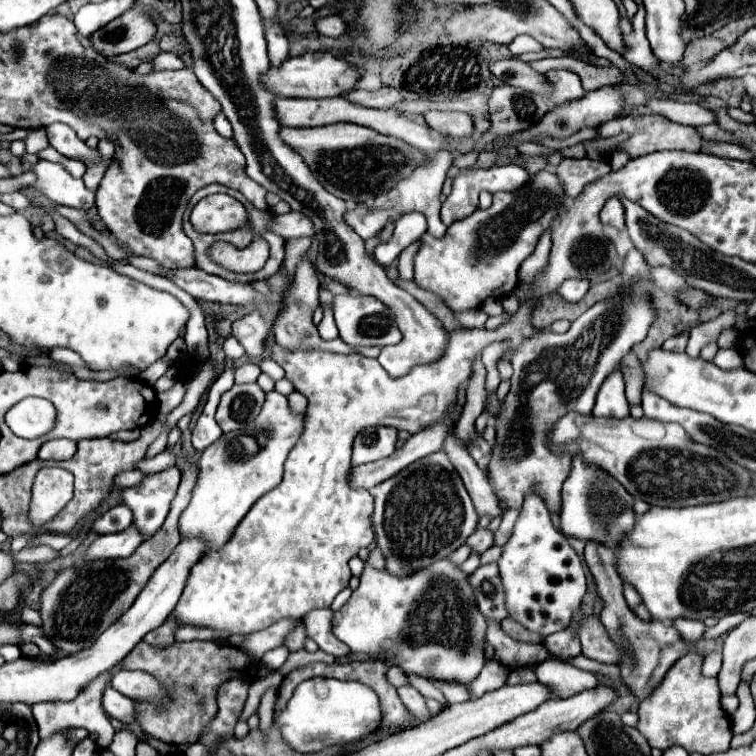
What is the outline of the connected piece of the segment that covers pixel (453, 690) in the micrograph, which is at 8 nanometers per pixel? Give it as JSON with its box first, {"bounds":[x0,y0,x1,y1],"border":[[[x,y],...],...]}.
{"bounds":[435,683,471,703],"border":[[[435,683],[435,685],[443,691],[443,695],[449,703],[461,703],[461,701],[471,699],[465,685],[455,685],[455,683]]]}

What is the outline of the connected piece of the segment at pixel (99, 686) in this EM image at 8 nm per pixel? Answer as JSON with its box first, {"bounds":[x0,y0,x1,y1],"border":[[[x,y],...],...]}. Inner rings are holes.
{"bounds":[33,663,123,749],"border":[[[117,663],[113,669],[101,673],[101,675],[99,675],[95,681],[91,681],[91,683],[87,685],[87,689],[81,691],[79,697],[73,699],[73,701],[35,703],[35,705],[33,705],[33,717],[35,717],[35,721],[37,721],[37,725],[39,725],[39,737],[41,737],[41,739],[47,739],[47,737],[51,737],[53,733],[57,733],[59,729],[83,727],[83,729],[87,729],[89,733],[95,733],[95,735],[97,735],[95,743],[97,743],[99,749],[107,749],[107,747],[111,745],[111,739],[113,739],[115,731],[113,731],[113,725],[111,725],[109,717],[107,717],[105,711],[103,711],[103,703],[101,703],[101,699],[103,699],[103,691],[105,691],[105,687],[111,683],[113,673],[115,673],[115,671],[121,671],[121,669],[123,669],[123,663]]]}

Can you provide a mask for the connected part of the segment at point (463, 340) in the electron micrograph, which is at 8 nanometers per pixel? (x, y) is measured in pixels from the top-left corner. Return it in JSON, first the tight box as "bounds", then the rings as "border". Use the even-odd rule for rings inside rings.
{"bounds":[175,303,531,633],"border":[[[531,303],[519,307],[519,311],[511,317],[511,321],[495,331],[487,329],[459,329],[459,333],[451,333],[451,341],[447,345],[445,357],[431,365],[419,365],[411,369],[405,377],[391,379],[377,359],[367,359],[363,355],[351,353],[331,353],[323,349],[285,349],[275,341],[267,341],[269,355],[275,363],[285,369],[285,377],[293,383],[293,387],[309,399],[307,405],[307,425],[303,437],[291,449],[285,461],[283,481],[265,493],[241,519],[235,527],[227,545],[219,549],[211,549],[201,557],[201,561],[191,569],[185,591],[175,607],[175,615],[183,621],[183,625],[201,625],[213,629],[227,629],[231,633],[253,633],[267,629],[279,619],[305,619],[305,615],[313,609],[331,607],[333,599],[339,591],[349,585],[351,571],[347,561],[359,553],[363,545],[371,545],[375,539],[371,529],[371,513],[373,513],[373,497],[365,489],[349,487],[349,469],[351,469],[351,443],[355,435],[365,427],[395,427],[399,431],[419,433],[427,425],[445,423],[451,405],[457,401],[459,385],[469,377],[471,363],[477,353],[483,351],[493,341],[503,339],[521,339],[523,327],[529,323]]]}

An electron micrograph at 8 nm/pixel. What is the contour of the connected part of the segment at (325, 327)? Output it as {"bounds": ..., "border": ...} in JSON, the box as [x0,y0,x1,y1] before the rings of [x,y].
{"bounds":[317,307,339,339],"border":[[[327,307],[323,313],[325,313],[323,321],[317,325],[321,339],[337,339],[339,337],[339,331],[337,331],[335,321],[333,321],[333,311]]]}

